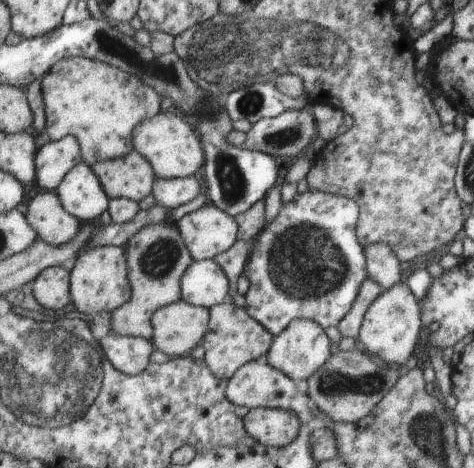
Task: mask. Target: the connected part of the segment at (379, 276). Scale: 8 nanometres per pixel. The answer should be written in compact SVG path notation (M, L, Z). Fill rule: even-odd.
M372 243L366 247L367 277L382 290L400 281L400 262L386 243Z

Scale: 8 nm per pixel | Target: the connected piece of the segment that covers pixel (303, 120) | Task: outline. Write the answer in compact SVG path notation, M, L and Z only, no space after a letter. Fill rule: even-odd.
M308 98L308 104L298 111L285 111L276 117L264 118L254 122L245 133L241 148L258 151L266 156L294 157L311 139L315 138L311 110L314 102Z

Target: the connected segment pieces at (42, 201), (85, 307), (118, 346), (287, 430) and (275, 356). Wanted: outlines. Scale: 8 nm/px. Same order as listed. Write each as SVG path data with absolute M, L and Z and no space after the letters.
M37 190L24 207L26 222L37 232L37 239L58 246L74 238L81 226L79 220L61 206L61 200L50 191Z
M108 245L87 247L68 266L70 301L81 315L93 316L101 312L111 313L128 302L130 287L126 278L126 258L123 248Z
M113 335L100 338L107 361L115 370L125 375L137 375L149 364L149 357L154 351L151 338Z
M255 407L244 416L246 429L261 448L281 448L295 440L300 430L300 420L292 410Z
M297 318L291 321L282 333L272 338L265 357L267 363L276 370L281 370L282 374L304 383L315 370L320 369L330 359L329 354L331 354L331 344L323 329L310 319Z

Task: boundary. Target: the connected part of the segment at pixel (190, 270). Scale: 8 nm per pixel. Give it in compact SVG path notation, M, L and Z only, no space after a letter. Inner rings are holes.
M213 260L191 261L181 276L181 301L190 305L209 309L213 304L223 303L223 298L227 295L229 282L225 274L219 269L219 266Z

